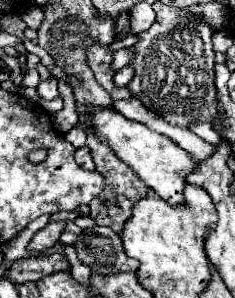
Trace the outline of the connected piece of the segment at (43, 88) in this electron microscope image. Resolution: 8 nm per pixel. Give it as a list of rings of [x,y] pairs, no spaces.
[[[49,77],[49,79],[45,79],[45,81],[41,81],[41,83],[37,85],[37,93],[39,93],[43,99],[51,101],[51,99],[55,99],[55,97],[59,95],[57,83],[59,83],[59,81],[57,81],[55,77]]]

